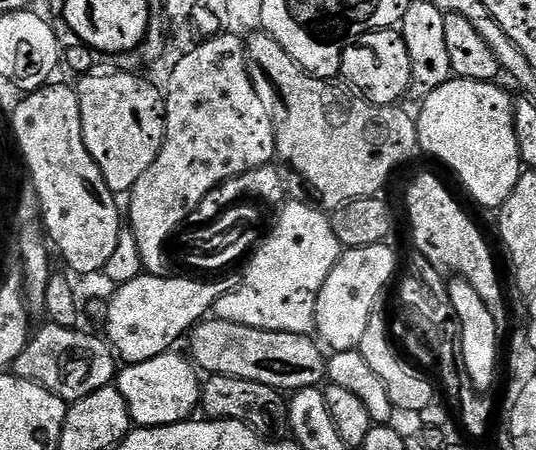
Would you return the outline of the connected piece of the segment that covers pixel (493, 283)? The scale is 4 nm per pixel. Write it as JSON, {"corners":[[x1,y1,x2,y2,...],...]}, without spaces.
{"corners":[[419,175,407,191,407,223,411,226,411,239,418,254,429,260,436,269,443,267,475,290,485,303,493,325,506,328,507,307,503,304,503,287,499,284,499,271,491,256,491,247,479,227,463,212,463,207,451,196,451,191,435,175]]}

